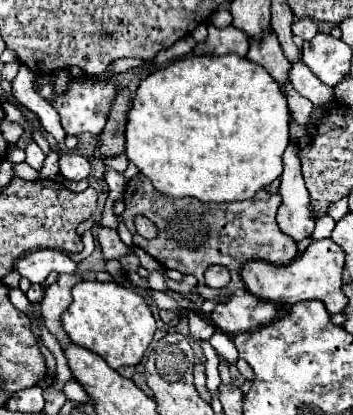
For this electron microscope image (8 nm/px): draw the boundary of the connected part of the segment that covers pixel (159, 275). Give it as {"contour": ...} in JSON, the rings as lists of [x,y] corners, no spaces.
{"contour":[[[152,272],[148,276],[148,286],[152,290],[166,290],[166,272]]]}

